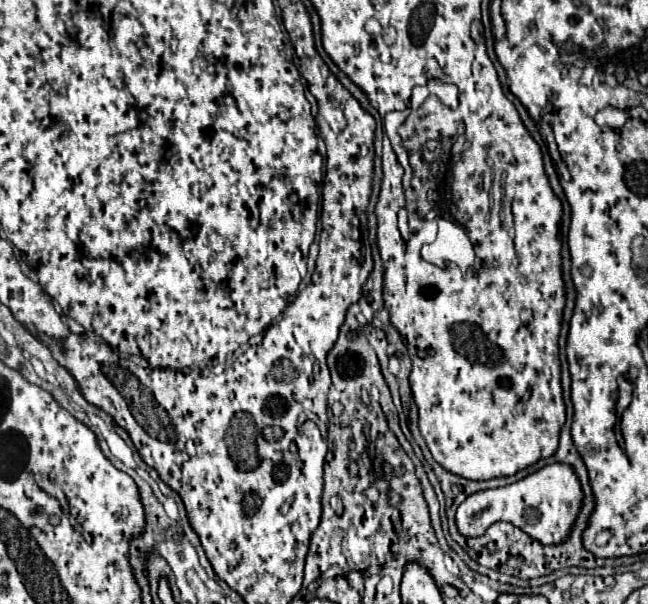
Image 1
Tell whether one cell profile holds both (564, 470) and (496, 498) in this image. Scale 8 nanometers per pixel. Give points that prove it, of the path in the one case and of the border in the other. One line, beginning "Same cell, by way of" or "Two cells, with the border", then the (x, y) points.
Same cell, by way of (535, 489), (497, 497)

